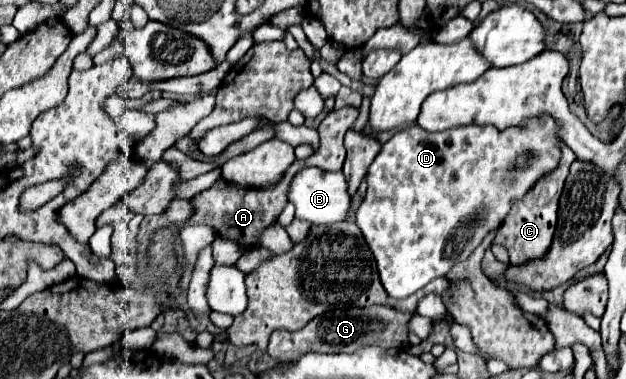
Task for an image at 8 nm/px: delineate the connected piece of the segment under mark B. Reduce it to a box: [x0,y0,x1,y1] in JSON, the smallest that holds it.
[288,167,350,225]

